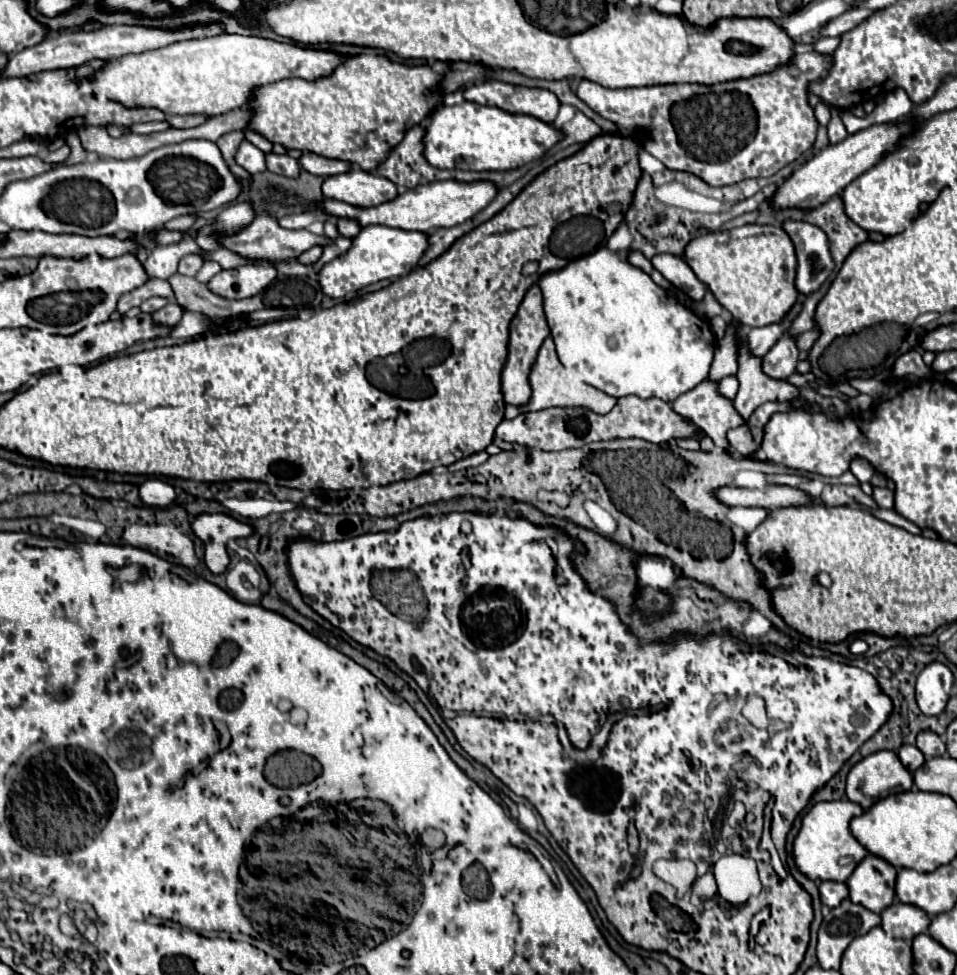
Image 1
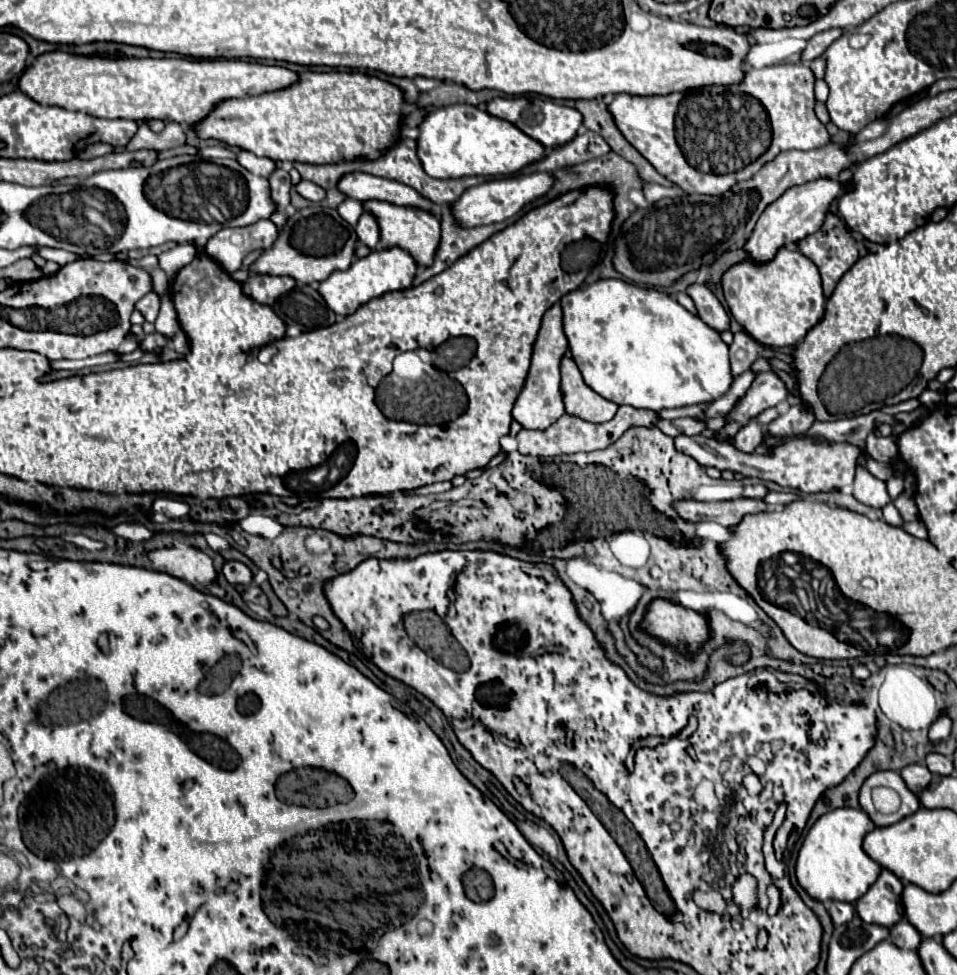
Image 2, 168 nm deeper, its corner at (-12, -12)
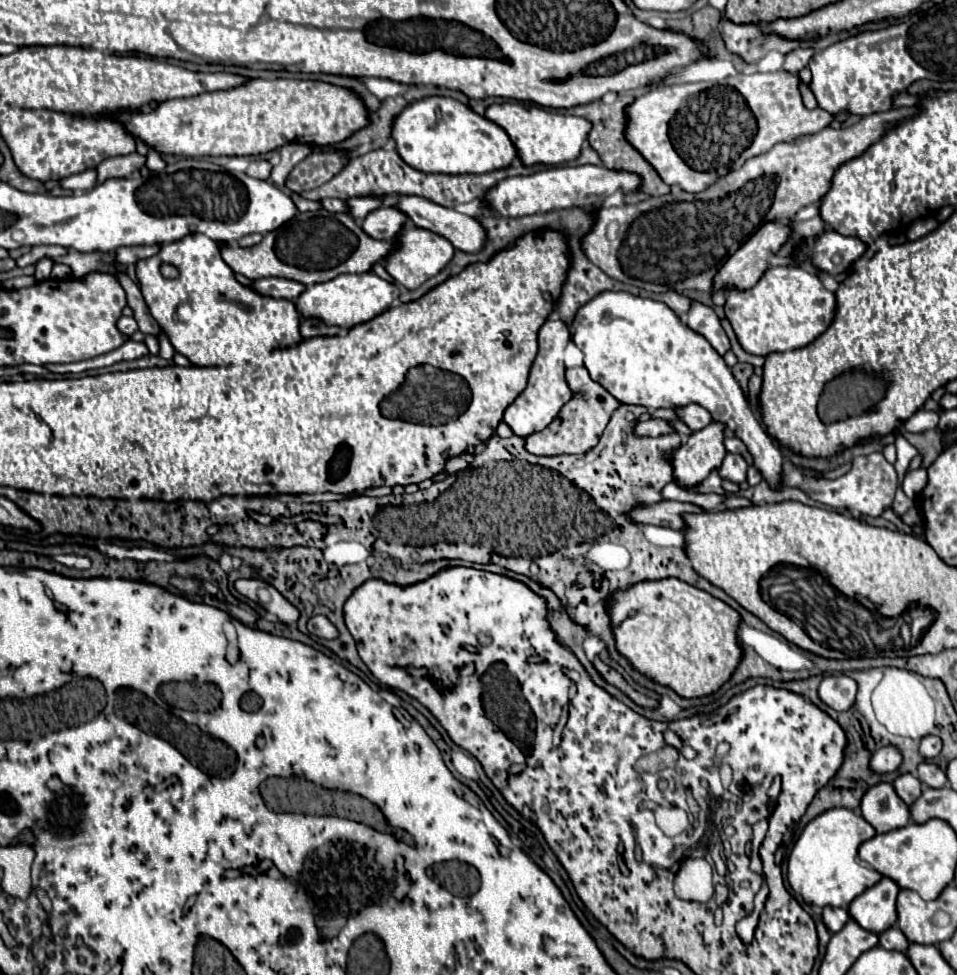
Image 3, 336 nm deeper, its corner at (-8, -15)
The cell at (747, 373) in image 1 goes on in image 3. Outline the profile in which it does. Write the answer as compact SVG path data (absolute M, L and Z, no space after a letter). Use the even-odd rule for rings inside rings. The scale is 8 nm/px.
M728 453L720 467L720 475L734 483L742 483L742 481L746 481L746 469L748 469L748 463L744 461L742 455Z

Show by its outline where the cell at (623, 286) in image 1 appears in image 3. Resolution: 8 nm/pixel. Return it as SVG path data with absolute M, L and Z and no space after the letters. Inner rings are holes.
M602 291L594 295L588 303L584 303L574 321L572 321L572 341L584 353L584 367L588 369L590 377L600 383L614 399L626 405L642 405L648 411L660 407L686 407L690 403L698 403L708 409L714 421L722 421L740 437L748 451L754 457L754 467L760 469L764 479L770 487L776 487L782 477L782 455L780 449L772 445L760 423L756 421L738 381L734 379L732 371L724 363L722 355L714 351L714 347L696 331L680 321L680 317L662 301L654 301L648 297L638 297L626 291Z

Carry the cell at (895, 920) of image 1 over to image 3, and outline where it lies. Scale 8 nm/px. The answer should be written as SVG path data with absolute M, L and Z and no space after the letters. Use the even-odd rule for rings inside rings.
M896 925L890 927L890 929L886 929L886 931L880 933L878 937L880 937L880 945L882 945L884 949L894 949L894 951L906 953L906 947L910 945L908 939L906 939L906 935L904 935Z

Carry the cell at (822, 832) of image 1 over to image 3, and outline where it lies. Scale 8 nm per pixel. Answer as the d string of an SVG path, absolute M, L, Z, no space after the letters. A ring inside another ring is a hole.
M830 809L812 819L788 859L788 883L794 893L802 895L808 905L848 907L854 897L882 879L878 871L862 867L858 861L858 847L874 835L874 827L854 811Z

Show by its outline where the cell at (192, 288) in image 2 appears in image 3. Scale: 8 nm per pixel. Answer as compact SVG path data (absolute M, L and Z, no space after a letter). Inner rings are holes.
M186 235L186 239L180 239L178 243L164 245L158 255L138 261L136 277L140 281L140 289L150 307L152 317L168 335L172 347L184 357L188 357L192 365L220 367L236 361L252 361L258 355L270 353L272 349L290 347L300 341L300 333L298 333L300 315L294 303L286 299L276 301L270 297L262 297L250 287L240 285L234 279L234 271L230 271L230 267L222 261L218 245L212 239L206 239L206 235ZM164 263L174 265L180 275L176 279L166 279L160 273L160 267Z

